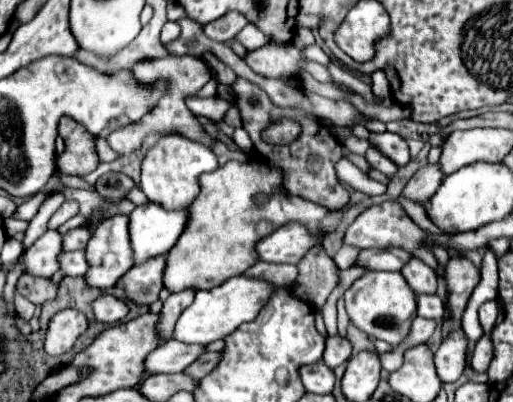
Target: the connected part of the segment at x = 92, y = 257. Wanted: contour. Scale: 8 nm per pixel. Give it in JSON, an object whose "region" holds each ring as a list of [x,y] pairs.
{"region":[[[117,213],[109,219],[105,219],[103,223],[99,223],[87,243],[87,249],[85,249],[85,257],[87,257],[87,263],[89,263],[89,269],[85,273],[85,283],[89,287],[95,287],[95,289],[111,289],[115,285],[115,281],[125,275],[125,271],[129,271],[133,267],[133,259],[131,259],[131,243],[129,243],[129,231],[127,231],[127,225],[129,225],[129,217],[123,215],[123,213]]]}

